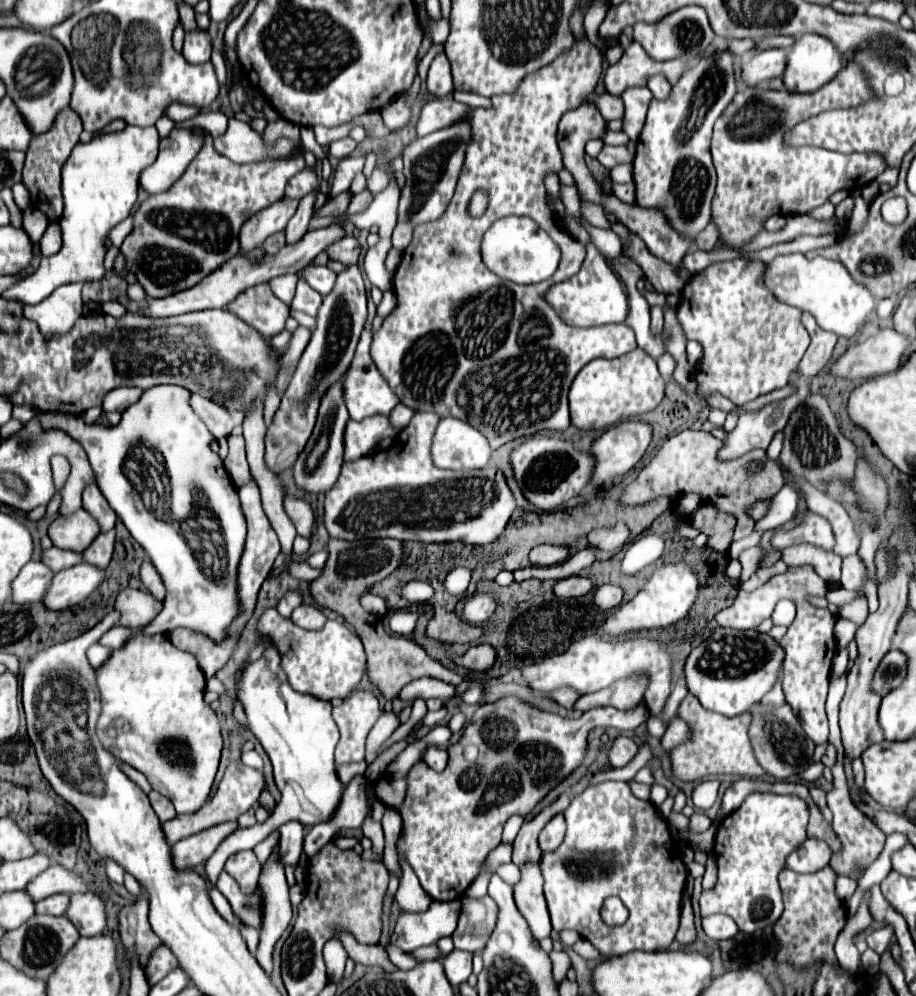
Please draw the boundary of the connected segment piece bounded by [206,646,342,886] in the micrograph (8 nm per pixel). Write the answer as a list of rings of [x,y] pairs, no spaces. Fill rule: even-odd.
[[[268,646],[262,658],[242,662],[238,666],[236,698],[244,708],[248,730],[260,740],[274,766],[274,780],[282,798],[280,804],[276,804],[274,814],[264,824],[236,828],[228,840],[222,840],[216,852],[206,860],[206,880],[212,886],[216,886],[218,874],[222,872],[228,856],[254,848],[258,842],[262,842],[270,832],[278,828],[278,816],[294,816],[304,826],[316,826],[328,822],[342,800],[342,782],[334,766],[338,728],[332,720],[332,704],[292,690],[288,676],[280,666],[280,654],[276,648]]]

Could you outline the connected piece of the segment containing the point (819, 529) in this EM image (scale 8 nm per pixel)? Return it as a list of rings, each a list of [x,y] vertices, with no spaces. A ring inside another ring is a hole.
[[[806,508],[800,524],[796,524],[790,530],[780,530],[772,536],[772,546],[792,546],[792,544],[802,544],[810,542],[816,546],[822,546],[824,550],[834,548],[834,534],[826,518],[814,514],[812,510]]]

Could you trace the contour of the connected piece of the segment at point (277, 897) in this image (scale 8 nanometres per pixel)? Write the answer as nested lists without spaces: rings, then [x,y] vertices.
[[[278,844],[274,846],[270,858],[262,864],[258,888],[260,888],[260,896],[264,900],[262,900],[262,924],[260,924],[260,942],[258,942],[258,950],[256,950],[256,960],[270,974],[272,972],[272,950],[274,950],[274,944],[280,938],[280,934],[288,928],[288,924],[292,920],[292,906],[290,906],[290,900],[288,900],[288,884],[286,884],[286,876],[284,876],[284,866],[280,862]]]

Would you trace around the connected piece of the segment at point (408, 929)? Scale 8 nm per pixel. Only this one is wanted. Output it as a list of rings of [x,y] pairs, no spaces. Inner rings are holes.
[[[460,900],[432,902],[428,912],[410,914],[402,912],[392,932],[392,944],[404,952],[412,952],[420,946],[436,944],[444,936],[452,936],[460,914]]]

